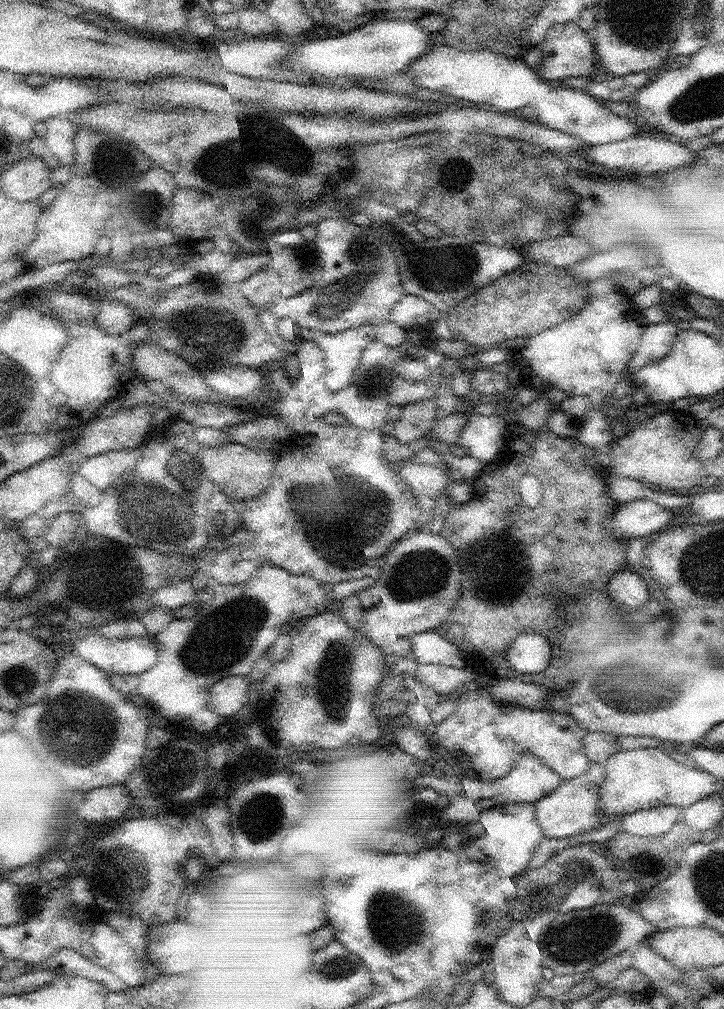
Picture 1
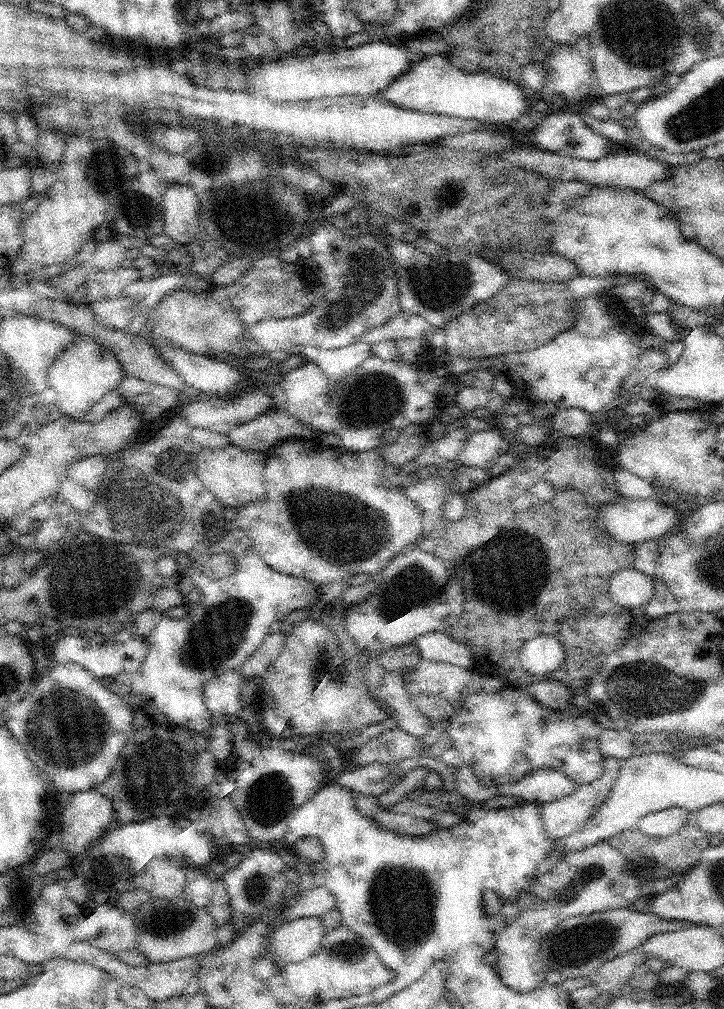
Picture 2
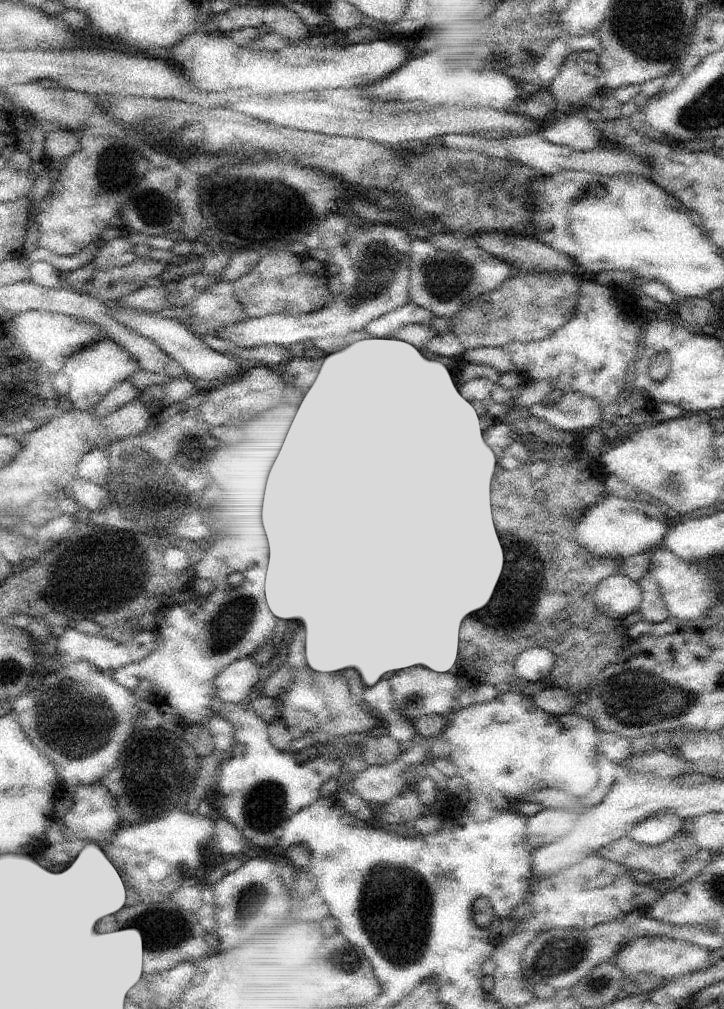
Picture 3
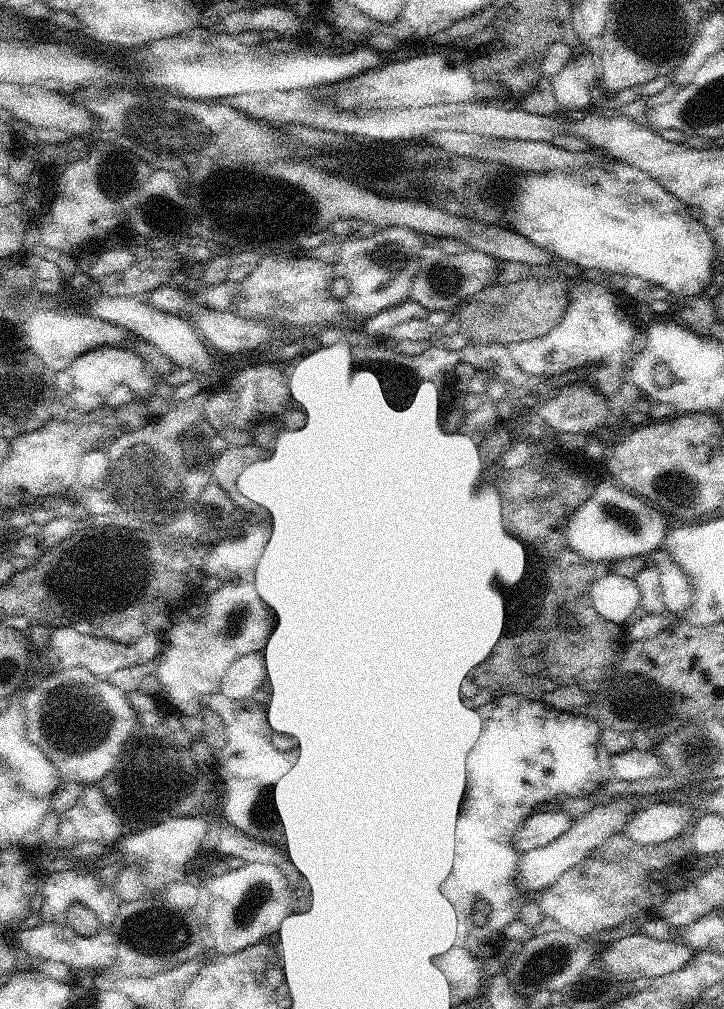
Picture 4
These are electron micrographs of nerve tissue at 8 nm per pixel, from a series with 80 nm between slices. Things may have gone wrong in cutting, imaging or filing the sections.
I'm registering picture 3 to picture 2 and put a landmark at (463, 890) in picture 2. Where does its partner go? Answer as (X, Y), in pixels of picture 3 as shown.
(455, 898)

